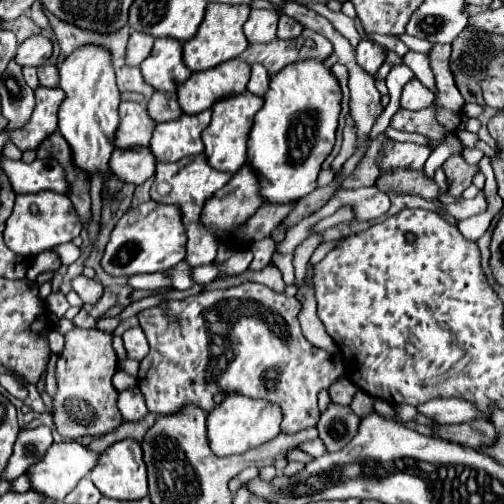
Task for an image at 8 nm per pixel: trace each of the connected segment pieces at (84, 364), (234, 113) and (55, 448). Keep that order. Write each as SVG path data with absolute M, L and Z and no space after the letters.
M75 327L65 335L65 347L55 365L57 393L53 395L53 423L61 437L79 439L83 435L99 437L115 431L123 419L117 409L117 389L111 379L117 371L117 355L111 347L111 335L97 329Z
M249 91L221 99L219 103L213 105L213 119L211 119L209 127L203 131L205 155L207 155L209 165L213 169L237 173L245 165L245 161L247 161L247 135L253 127L253 117L261 107L263 107L263 97L251 95Z
M65 441L65 443L53 443L47 453L43 455L41 461L37 461L35 465L31 465L25 475L29 477L31 489L39 491L39 495L55 499L55 501L63 501L65 495L75 487L75 483L85 477L93 467L97 465L97 453L85 449L83 445L75 443L75 441Z

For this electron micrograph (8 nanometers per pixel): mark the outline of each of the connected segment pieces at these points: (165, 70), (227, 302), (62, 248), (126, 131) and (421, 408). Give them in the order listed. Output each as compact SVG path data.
M155 39L153 51L141 63L143 79L157 91L175 93L177 87L191 75L183 63L181 51L183 47L177 39Z
M247 283L239 285L239 289L199 293L199 301L167 299L161 303L161 307L157 305L141 311L137 317L149 339L151 351L139 363L137 381L149 413L165 417L177 413L183 409L183 405L195 405L209 413L215 393L241 393L277 403L283 409L283 433L297 433L317 425L321 415L317 407L317 395L321 389L339 379L345 373L345 367L341 361L335 365L327 351L313 347L303 337L297 319L299 309L301 305L295 297L285 297L283 293L277 295L265 285Z
M63 243L59 247L53 247L53 251L57 253L57 257L61 259L63 265L71 265L73 261L79 259L79 247L75 247L73 243Z
M123 101L119 107L121 125L117 129L115 147L131 149L131 147L147 147L155 129L155 121L147 115L145 103Z
M433 399L417 405L417 411L439 425L445 423L465 423L471 419L479 419L479 409L473 403L461 399Z

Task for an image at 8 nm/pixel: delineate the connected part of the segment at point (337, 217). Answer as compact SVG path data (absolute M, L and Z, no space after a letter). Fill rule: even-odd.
M345 205L338 209L332 216L321 219L321 221L317 221L317 223L315 223L315 227L313 227L313 233L317 233L317 231L323 231L323 229L327 229L327 227L340 224L341 222L350 221L352 219L353 209L351 209L351 206Z

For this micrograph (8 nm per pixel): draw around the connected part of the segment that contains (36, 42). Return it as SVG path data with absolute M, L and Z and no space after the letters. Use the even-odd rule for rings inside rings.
M33 35L29 39L25 39L19 47L17 47L17 55L15 55L15 61L25 67L25 65L33 65L33 67L39 67L43 65L45 61L51 59L51 53L53 53L53 43L51 39L43 37L43 35Z

